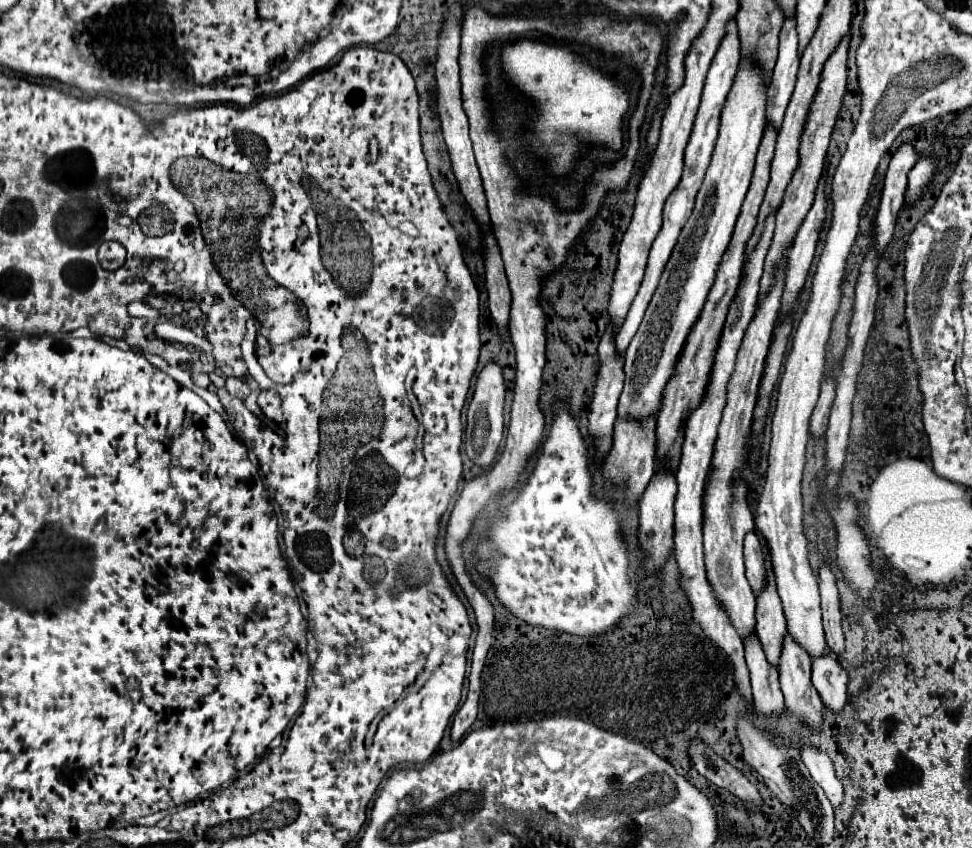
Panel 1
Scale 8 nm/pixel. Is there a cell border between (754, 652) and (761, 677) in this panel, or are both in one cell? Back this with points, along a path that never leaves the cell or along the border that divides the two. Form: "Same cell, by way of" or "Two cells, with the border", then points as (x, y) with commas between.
Same cell, by way of (756, 665)

